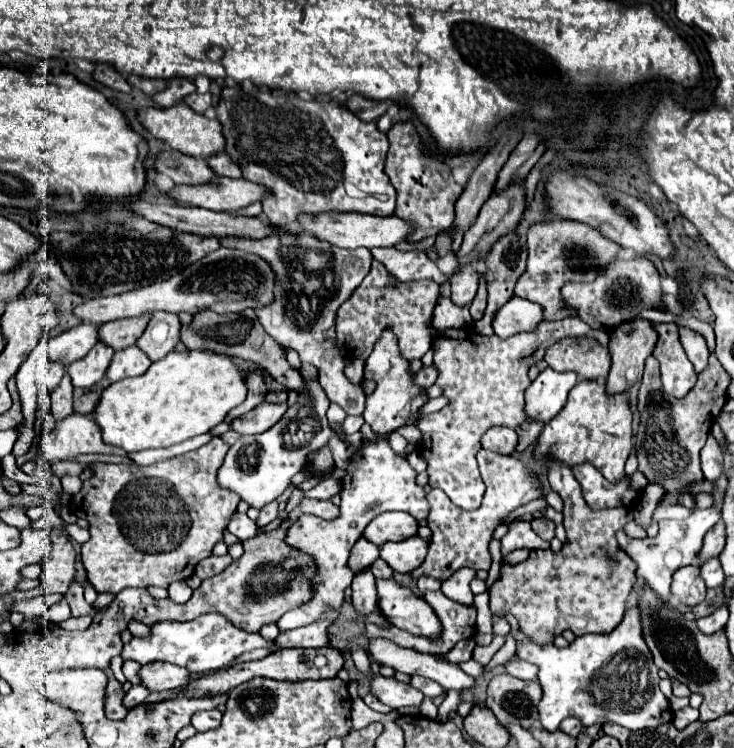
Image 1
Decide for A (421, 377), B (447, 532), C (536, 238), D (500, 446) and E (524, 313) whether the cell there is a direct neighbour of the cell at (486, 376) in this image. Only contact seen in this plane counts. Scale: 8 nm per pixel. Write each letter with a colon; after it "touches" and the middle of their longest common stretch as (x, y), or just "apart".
A: touches (436, 372)
B: touches (482, 495)
C: touches (558, 318)
D: touches (492, 427)
E: touches (517, 333)

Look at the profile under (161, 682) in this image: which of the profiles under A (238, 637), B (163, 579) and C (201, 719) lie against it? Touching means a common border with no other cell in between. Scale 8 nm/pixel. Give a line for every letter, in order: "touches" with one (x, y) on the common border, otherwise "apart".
A: touches (168, 663)
B: apart
C: apart

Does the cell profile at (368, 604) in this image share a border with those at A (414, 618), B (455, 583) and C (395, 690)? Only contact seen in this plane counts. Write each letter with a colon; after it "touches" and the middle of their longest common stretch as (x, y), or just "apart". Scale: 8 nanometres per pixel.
A: touches (376, 594)
B: apart
C: apart

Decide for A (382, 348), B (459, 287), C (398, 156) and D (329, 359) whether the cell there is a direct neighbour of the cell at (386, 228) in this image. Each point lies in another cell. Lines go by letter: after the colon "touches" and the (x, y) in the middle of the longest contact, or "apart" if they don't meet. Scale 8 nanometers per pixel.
A: apart
B: apart
C: touches (409, 221)
D: touches (332, 243)

